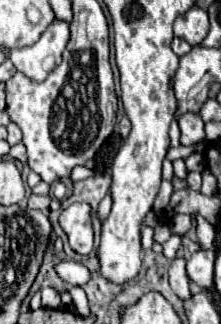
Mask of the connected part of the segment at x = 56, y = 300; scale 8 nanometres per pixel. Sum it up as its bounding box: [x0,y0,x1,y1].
[42,288,62,308]

